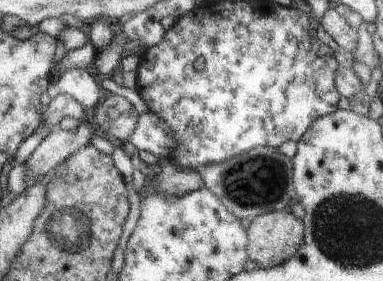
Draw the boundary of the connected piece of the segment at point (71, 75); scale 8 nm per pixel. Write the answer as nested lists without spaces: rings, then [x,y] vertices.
[[[68,68],[58,80],[49,84],[46,96],[52,99],[58,94],[68,94],[74,98],[84,111],[92,112],[101,101],[101,91],[94,82],[94,73],[82,68]]]

